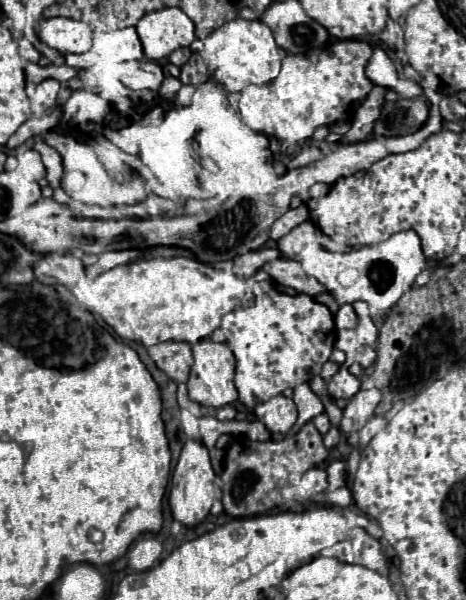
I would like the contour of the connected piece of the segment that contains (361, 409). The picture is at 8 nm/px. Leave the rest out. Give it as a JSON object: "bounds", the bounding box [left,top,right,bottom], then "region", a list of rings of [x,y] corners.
{"bounds":[340,389,382,433],"region":[[[378,389],[358,391],[352,399],[348,399],[348,405],[344,409],[344,417],[340,421],[340,429],[344,433],[360,431],[366,425],[366,421],[376,413],[380,399],[382,399],[382,395]]]}

